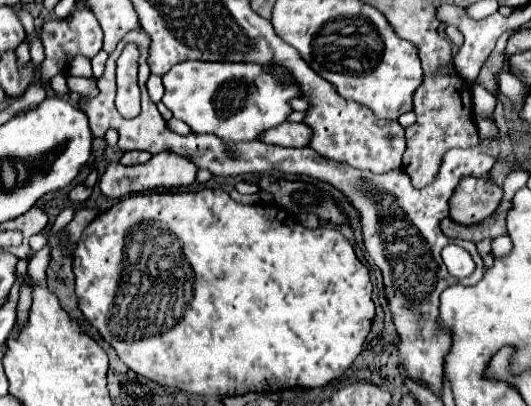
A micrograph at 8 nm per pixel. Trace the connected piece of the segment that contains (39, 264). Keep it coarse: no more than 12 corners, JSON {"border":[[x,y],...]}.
{"border":[[50,245],[40,249],[28,265],[32,283],[46,285]]}

